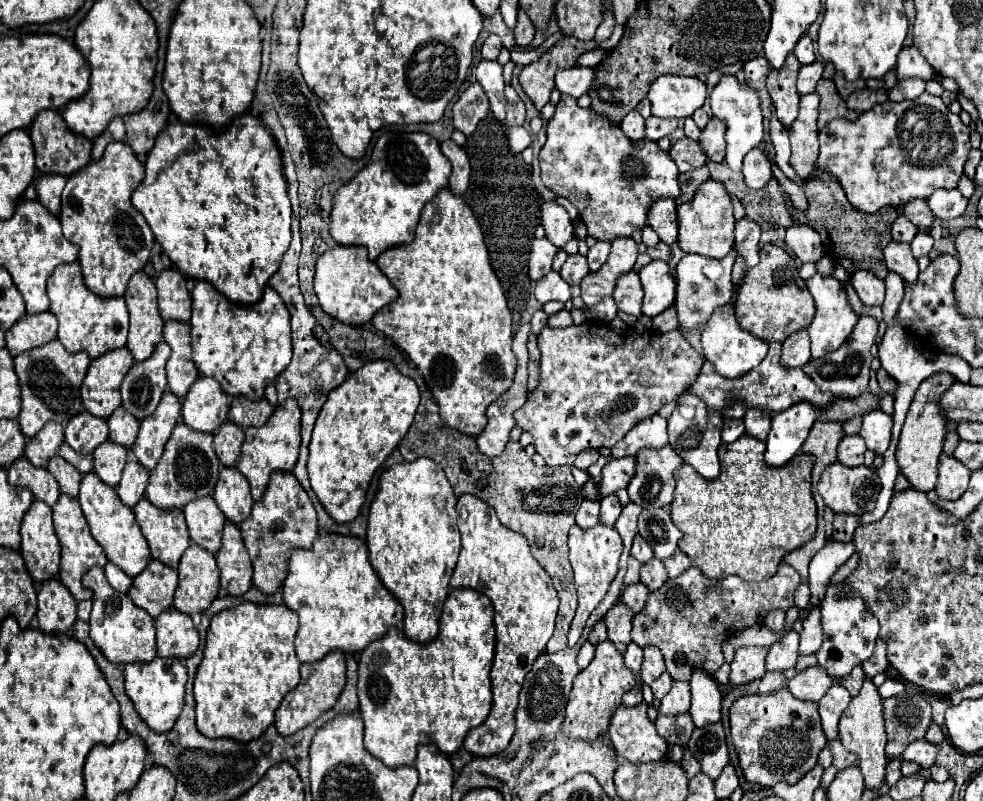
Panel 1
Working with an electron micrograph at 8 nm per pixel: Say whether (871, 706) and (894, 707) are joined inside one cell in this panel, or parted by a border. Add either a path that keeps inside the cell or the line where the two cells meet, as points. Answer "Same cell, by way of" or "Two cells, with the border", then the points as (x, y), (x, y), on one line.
Two cells, with the border (883, 699), (883, 714), (885, 719), (885, 730), (887, 733), (887, 743), (885, 752), (887, 753), (887, 756), (889, 758)

